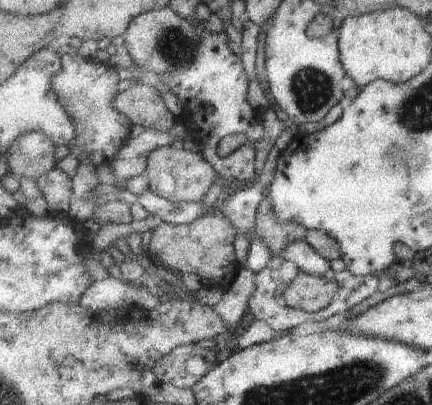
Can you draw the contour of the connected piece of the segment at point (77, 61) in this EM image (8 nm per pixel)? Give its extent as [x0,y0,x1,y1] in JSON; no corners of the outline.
[54,45,132,165]

